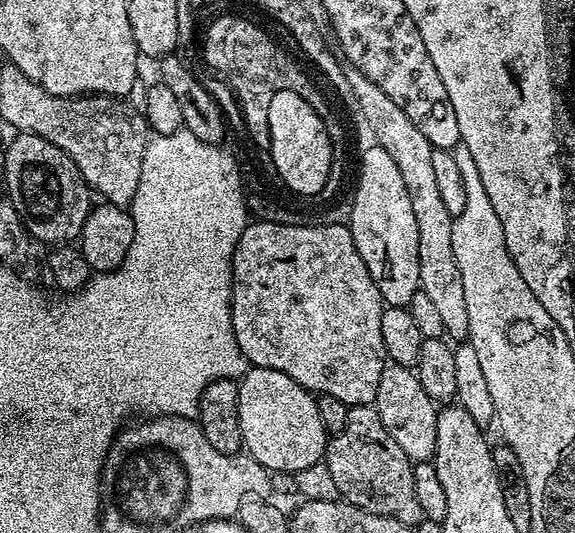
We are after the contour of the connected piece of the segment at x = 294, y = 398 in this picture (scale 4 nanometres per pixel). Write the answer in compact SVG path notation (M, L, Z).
M250 366L237 383L239 393L239 425L241 426L241 441L244 450L253 456L256 463L262 463L270 472L307 469L307 465L322 462L327 436L323 421L319 421L317 399L306 391L287 373L279 373L275 369Z

